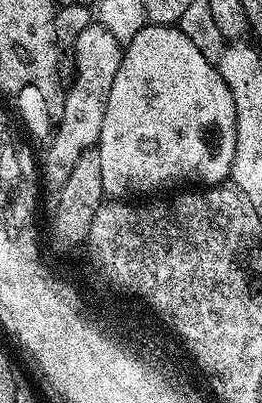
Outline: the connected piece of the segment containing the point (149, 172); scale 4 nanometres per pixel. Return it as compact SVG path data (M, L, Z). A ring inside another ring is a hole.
M148 24L133 40L126 42L123 64L119 67L119 74L115 76L115 83L107 100L105 119L97 146L101 155L101 183L103 184L104 194L108 198L127 197L138 192L151 193L154 189L163 189L166 185L173 184L174 181L193 181L203 184L200 185L203 187L222 186L232 176L231 168L234 167L235 142L236 121L233 95L227 84L223 82L223 76L220 75L218 68L212 62L207 61L197 51L197 47L193 47L193 43L185 36L182 28Z

